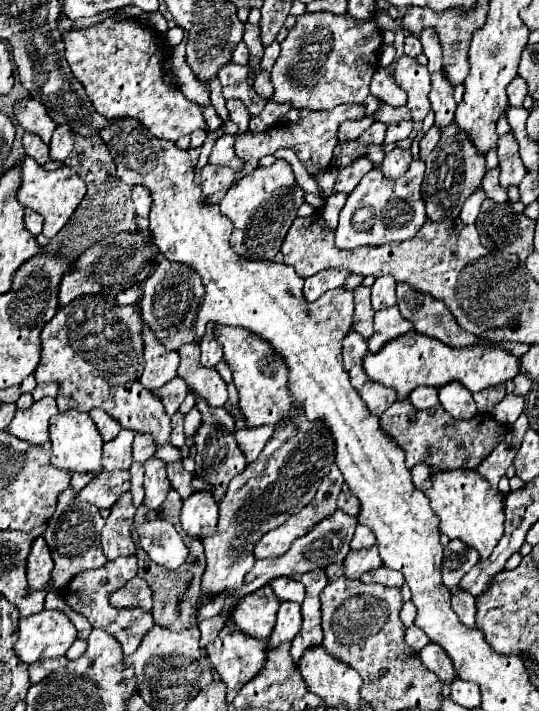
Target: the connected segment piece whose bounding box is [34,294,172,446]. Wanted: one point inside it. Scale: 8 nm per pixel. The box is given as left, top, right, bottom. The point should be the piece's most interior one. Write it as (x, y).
(92, 348)

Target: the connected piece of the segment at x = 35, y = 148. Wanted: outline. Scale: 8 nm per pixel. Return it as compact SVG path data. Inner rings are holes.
M24 134L24 150L26 150L26 156L34 158L38 164L46 164L50 158L48 158L48 144L42 144L40 138L36 134Z

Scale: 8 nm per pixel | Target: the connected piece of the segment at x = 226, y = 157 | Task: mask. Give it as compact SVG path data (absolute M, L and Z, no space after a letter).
M224 134L220 136L214 146L212 146L212 154L210 154L210 164L220 164L220 166L230 166L230 168L242 168L242 160L236 156L234 152L234 136Z

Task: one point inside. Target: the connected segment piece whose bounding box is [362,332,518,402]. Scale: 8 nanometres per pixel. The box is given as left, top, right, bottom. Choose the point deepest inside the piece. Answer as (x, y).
(412, 360)

